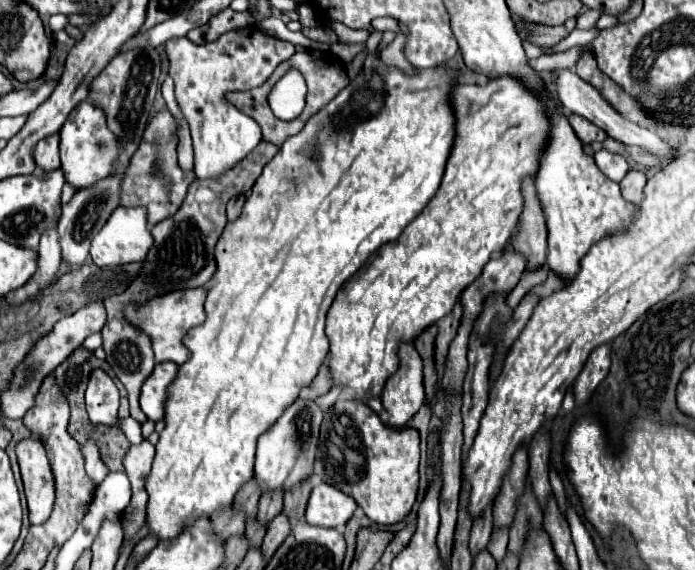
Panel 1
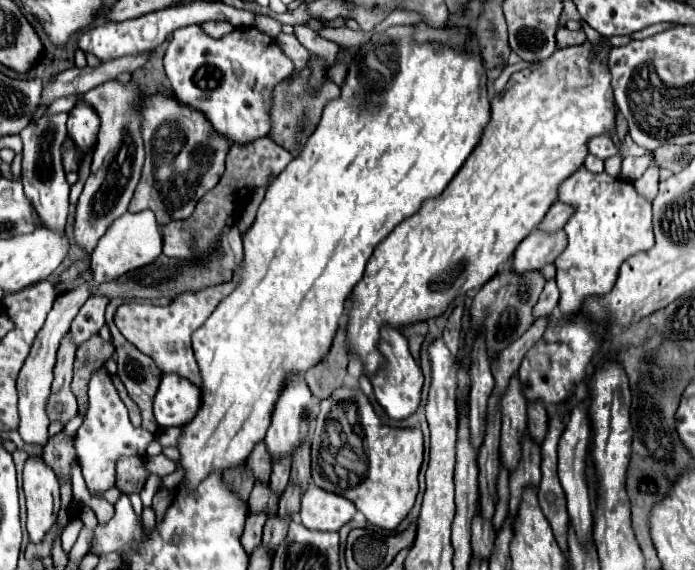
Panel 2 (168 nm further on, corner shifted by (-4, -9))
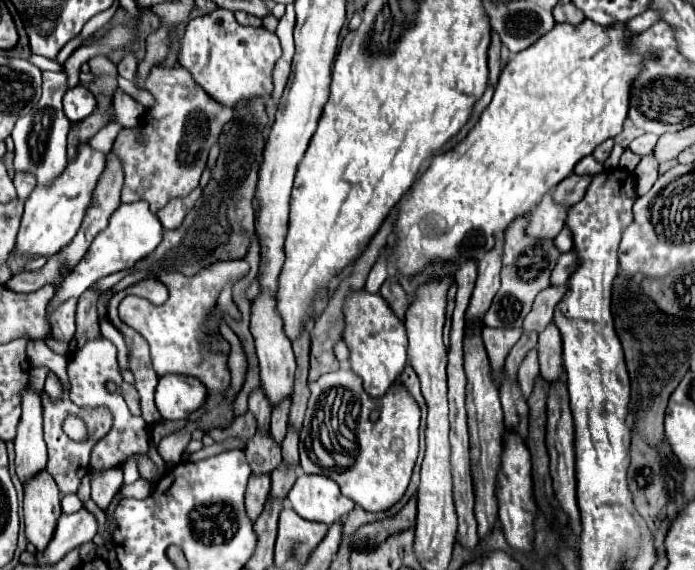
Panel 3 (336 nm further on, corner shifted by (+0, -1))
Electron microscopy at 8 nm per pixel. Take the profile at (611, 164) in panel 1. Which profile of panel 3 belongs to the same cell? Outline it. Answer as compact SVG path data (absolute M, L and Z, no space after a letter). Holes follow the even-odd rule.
M642 134L640 138L632 140L632 144L630 144L628 148L630 148L634 154L638 154L638 156L646 156L646 154L652 152L656 140L658 140L658 136L654 136L654 134Z

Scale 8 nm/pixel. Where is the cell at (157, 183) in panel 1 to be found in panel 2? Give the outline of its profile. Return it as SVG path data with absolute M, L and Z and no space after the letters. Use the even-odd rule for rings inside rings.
M152 94L144 98L144 106L140 106L140 118L144 118L140 132L146 160L136 194L128 206L130 212L152 210L160 226L172 220L184 220L194 212L198 200L212 190L224 174L224 158L230 150L230 142L212 134L212 126L208 126L204 114L196 114L190 106L180 106L174 100L176 98L166 94Z

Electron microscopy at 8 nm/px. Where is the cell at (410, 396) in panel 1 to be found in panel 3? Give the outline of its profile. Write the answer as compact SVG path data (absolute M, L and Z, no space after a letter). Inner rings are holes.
M366 290L354 292L346 298L344 314L344 342L350 348L352 370L362 378L364 390L372 398L380 398L388 392L388 388L396 382L396 378L404 372L408 364L408 340L404 324L394 316L382 296L368 294Z

